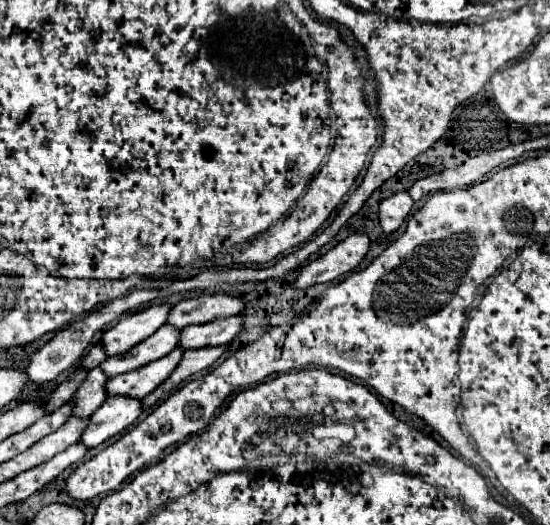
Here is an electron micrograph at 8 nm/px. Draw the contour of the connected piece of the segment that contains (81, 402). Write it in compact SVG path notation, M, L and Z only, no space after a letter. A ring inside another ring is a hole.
M98 367L88 371L88 377L80 385L80 389L74 393L74 397L70 399L74 403L72 407L74 417L86 419L96 411L96 407L100 407L100 403L104 403L104 399L108 397L104 395L104 383L106 383L104 373Z

